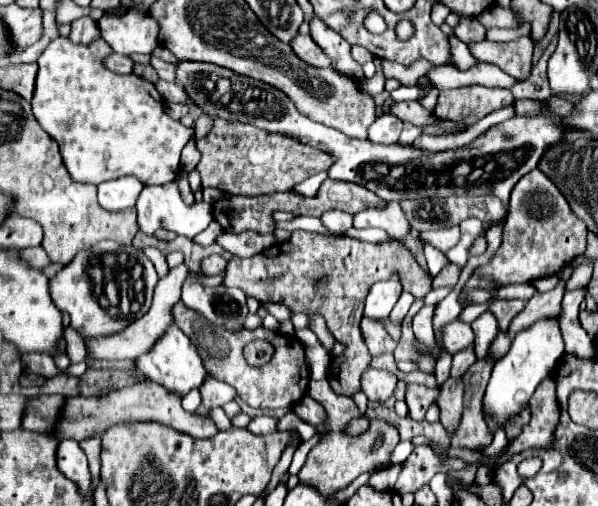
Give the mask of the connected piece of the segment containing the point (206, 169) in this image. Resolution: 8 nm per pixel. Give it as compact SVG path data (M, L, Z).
M213 117L213 129L197 141L197 149L203 155L197 165L203 187L219 187L233 195L267 195L287 191L295 183L311 177L313 173L327 171L333 165L333 157L317 147L303 145L283 133L269 133L255 125L225 121L221 117Z

